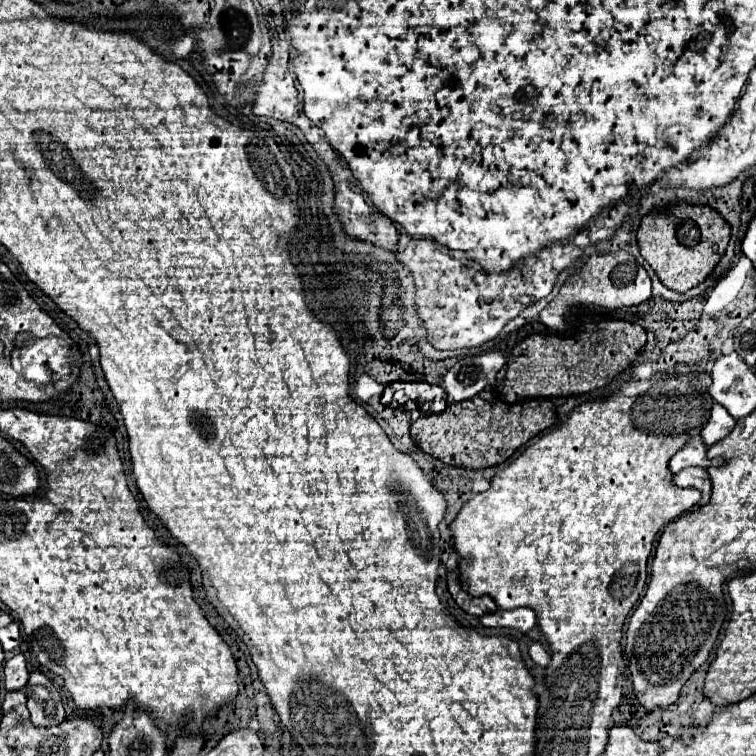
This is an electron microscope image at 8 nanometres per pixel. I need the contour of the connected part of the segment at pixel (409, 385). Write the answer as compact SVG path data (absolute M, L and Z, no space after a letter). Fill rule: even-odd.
M397 382L387 386L381 396L381 403L385 406L398 409L403 407L407 411L412 411L418 407L417 382Z

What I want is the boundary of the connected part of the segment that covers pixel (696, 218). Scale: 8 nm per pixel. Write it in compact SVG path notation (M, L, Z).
M681 203L669 207L669 211L661 215L651 213L643 217L637 229L637 241L643 259L651 265L659 281L677 293L697 287L711 275L711 271L721 261L729 239L731 227L715 209Z

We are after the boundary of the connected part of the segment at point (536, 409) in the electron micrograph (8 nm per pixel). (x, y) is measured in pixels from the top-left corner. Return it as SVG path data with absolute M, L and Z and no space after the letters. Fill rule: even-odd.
M485 389L471 399L449 405L439 415L425 415L419 421L411 423L411 439L421 451L447 465L485 469L503 463L513 455L515 449L555 423L557 407L547 399L531 399L527 401L527 407L525 403L509 405L501 401L491 389Z

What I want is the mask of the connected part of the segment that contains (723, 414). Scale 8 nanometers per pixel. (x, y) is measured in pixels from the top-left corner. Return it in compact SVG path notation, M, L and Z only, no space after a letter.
M715 403L711 409L709 423L701 431L701 437L703 437L705 445L713 445L719 439L727 437L733 431L733 427L735 427L735 419L729 415L729 411L725 411L725 407Z

